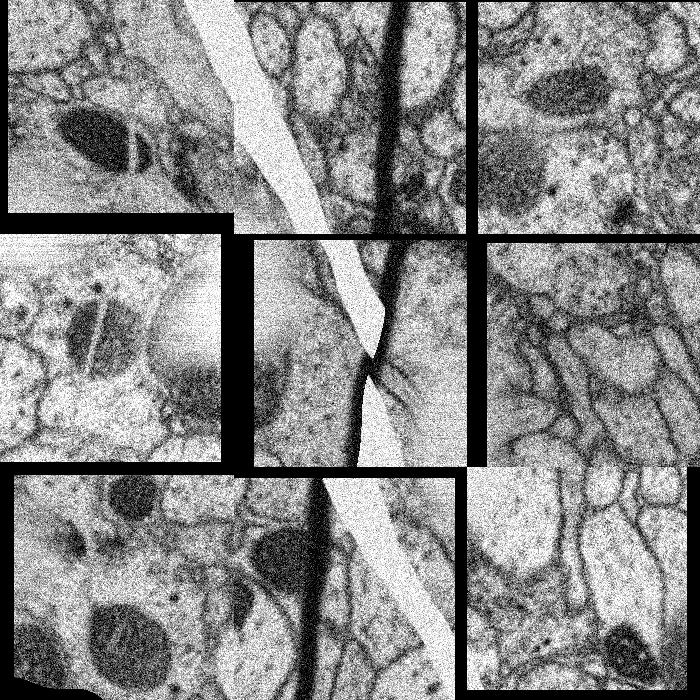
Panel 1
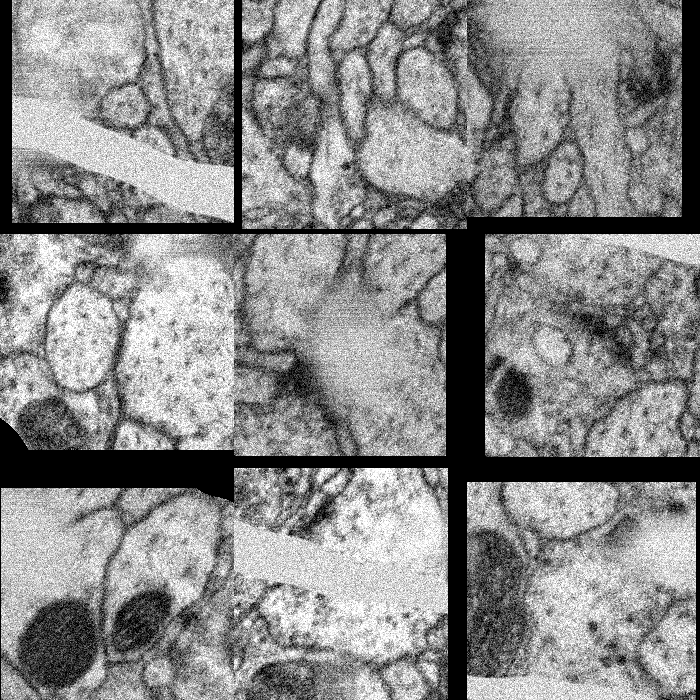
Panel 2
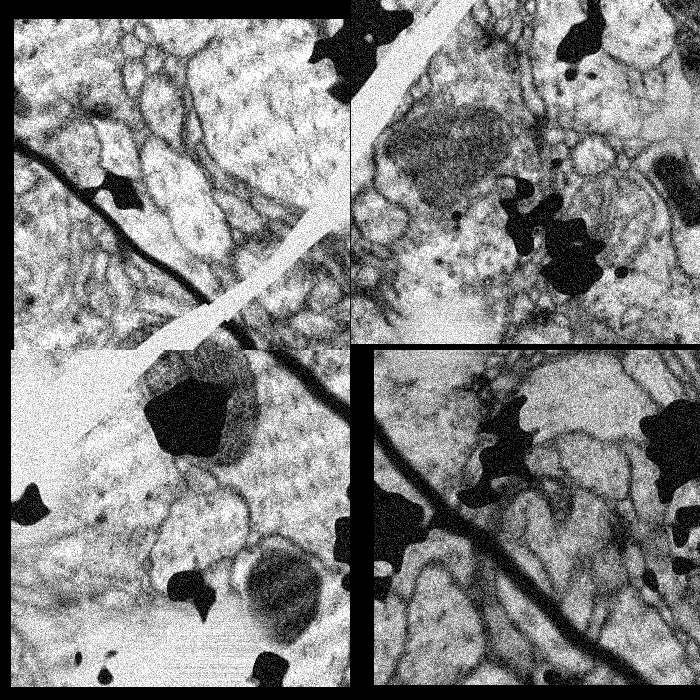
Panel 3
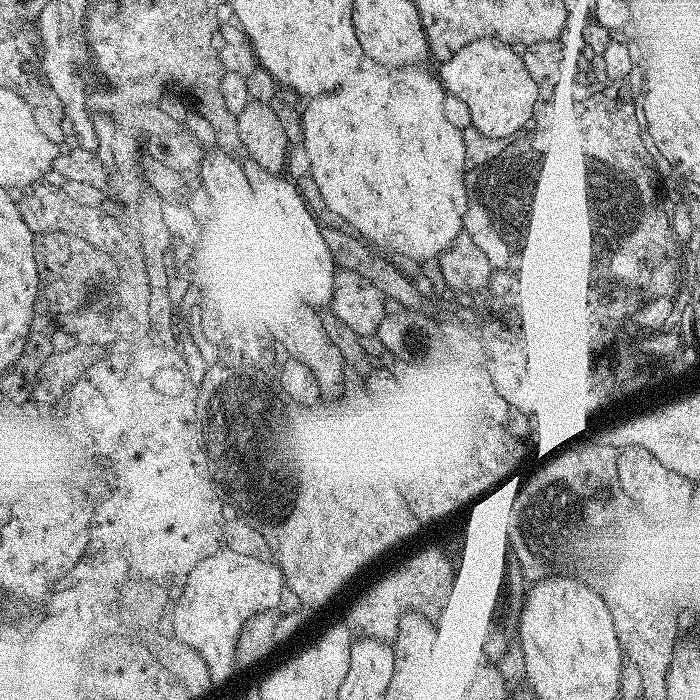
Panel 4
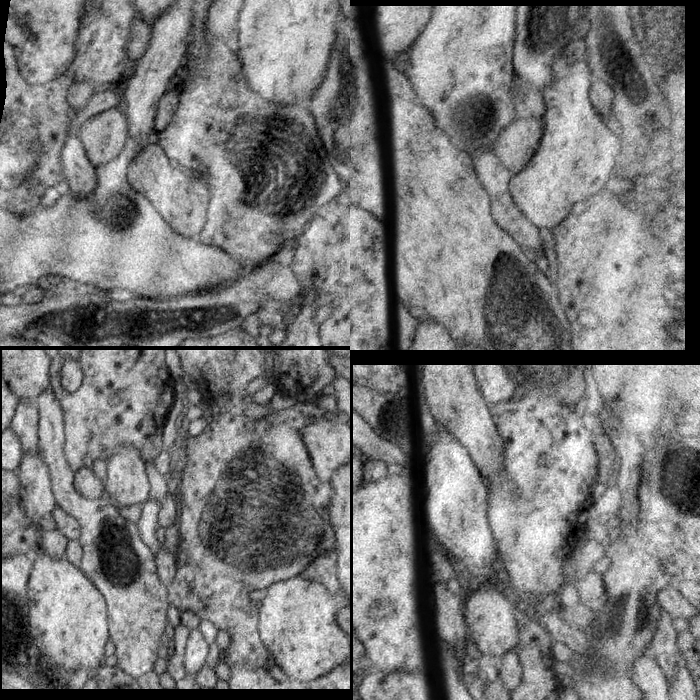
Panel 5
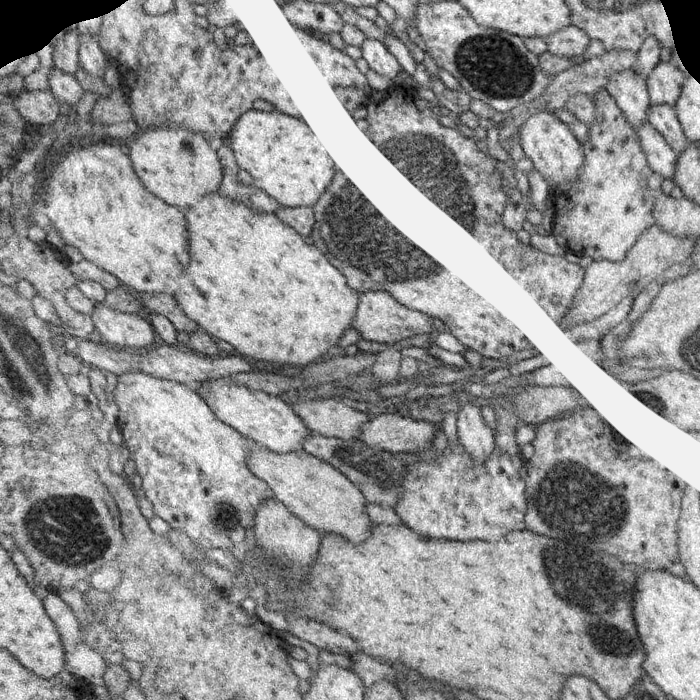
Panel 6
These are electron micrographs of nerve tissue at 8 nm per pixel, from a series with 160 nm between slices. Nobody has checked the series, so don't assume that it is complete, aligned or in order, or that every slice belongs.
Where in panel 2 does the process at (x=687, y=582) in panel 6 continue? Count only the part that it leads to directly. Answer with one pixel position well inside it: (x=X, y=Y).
(x=293, y=259)

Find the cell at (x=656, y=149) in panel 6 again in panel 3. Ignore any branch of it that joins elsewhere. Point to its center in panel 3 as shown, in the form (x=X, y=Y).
(x=586, y=87)

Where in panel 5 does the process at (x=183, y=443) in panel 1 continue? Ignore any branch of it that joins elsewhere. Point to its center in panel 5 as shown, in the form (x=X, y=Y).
(x=575, y=155)

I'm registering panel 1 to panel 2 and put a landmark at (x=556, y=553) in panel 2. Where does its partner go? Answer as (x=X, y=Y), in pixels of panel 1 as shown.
(x=159, y=442)

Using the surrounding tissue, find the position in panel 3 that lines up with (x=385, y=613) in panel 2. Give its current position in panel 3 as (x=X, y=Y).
(x=433, y=255)

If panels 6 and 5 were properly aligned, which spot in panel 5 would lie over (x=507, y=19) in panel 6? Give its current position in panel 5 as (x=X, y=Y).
(x=85, y=584)

